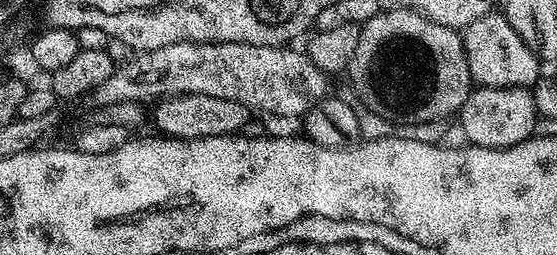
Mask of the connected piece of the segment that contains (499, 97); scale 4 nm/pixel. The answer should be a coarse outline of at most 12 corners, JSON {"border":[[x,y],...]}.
{"border":[[477,87],[461,106],[474,147],[503,149],[537,127],[532,90]]}

